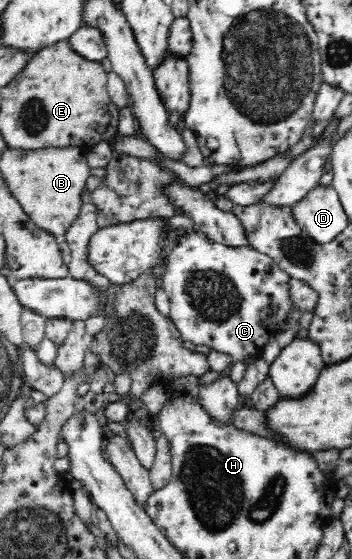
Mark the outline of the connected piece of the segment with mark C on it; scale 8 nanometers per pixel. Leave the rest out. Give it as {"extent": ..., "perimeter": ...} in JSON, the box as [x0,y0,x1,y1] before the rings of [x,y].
{"extent":[162,232,295,363],"perimeter":[[[200,232],[183,233],[179,239],[178,244],[168,254],[166,261],[166,268],[164,268],[164,274],[162,274],[162,289],[166,291],[170,300],[170,319],[179,330],[184,340],[193,343],[195,345],[210,346],[210,348],[226,354],[231,357],[234,362],[243,361],[246,363],[250,358],[256,359],[260,356],[262,348],[270,342],[272,336],[284,332],[282,328],[286,326],[288,322],[288,316],[294,312],[295,302],[292,299],[291,294],[291,275],[288,271],[285,271],[279,262],[276,262],[275,258],[269,257],[268,254],[256,250],[250,244],[242,246],[228,246],[222,243],[212,242],[206,235]]]}

